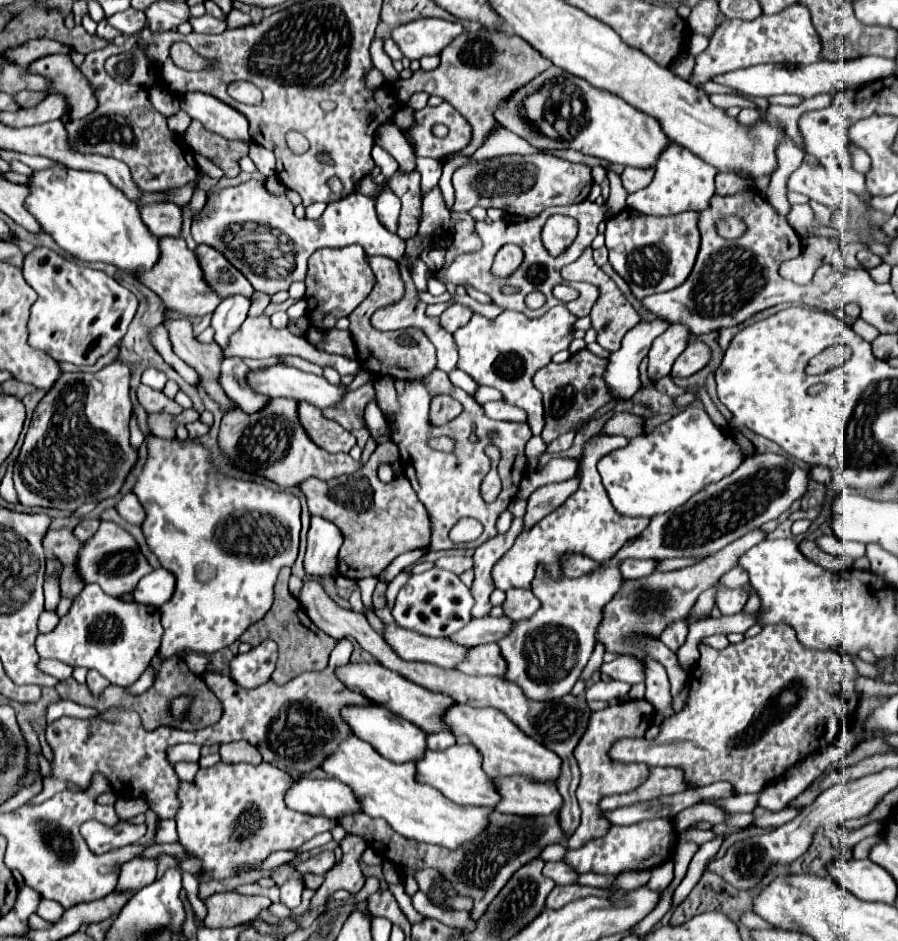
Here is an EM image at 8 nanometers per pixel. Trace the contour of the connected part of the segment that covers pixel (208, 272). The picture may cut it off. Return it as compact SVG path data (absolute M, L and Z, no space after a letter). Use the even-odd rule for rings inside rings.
M198 245L196 255L202 265L206 281L218 291L218 295L222 295L222 299L226 295L236 293L246 295L248 299L252 297L254 289L250 287L250 281L238 269L234 269L234 265L228 263L220 251L214 251L214 247Z

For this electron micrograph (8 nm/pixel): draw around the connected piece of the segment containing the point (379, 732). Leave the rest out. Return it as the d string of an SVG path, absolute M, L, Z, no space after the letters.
M352 705L342 711L342 717L352 727L356 737L360 737L362 741L368 741L374 749L380 751L380 755L384 755L394 763L406 763L406 761L416 763L426 753L426 733L416 725L412 725L410 721L394 715L382 705L370 705L370 707Z

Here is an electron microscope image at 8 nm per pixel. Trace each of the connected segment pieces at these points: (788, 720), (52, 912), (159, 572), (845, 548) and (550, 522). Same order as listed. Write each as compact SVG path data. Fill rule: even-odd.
M782 623L764 627L760 635L756 635L752 639L744 639L742 643L736 643L736 645L728 645L724 651L718 653L718 657L716 657L714 647L704 645L704 643L698 645L698 651L700 651L700 659L690 673L690 693L688 693L686 707L680 713L674 713L670 719L666 719L660 725L660 735L652 741L646 741L646 739L620 739L620 741L616 741L614 747L610 749L612 759L622 761L622 763L646 763L648 767L658 767L658 765L660 767L682 767L690 787L702 787L702 785L710 785L714 781L730 781L734 785L736 793L756 793L756 791L762 791L768 783L772 783L772 779L784 777L788 769L792 769L794 765L804 761L806 755L810 755L814 751L814 735L820 727L826 725L826 721L830 717L834 717L834 715L854 717L854 711L856 711L856 705L858 705L858 699L860 699L858 691L856 691L856 679L860 677L860 673L858 673L858 667L854 663L854 657L852 655L840 655L836 651L822 653L822 651L804 649L798 643L792 627L786 627Z
M42 899L36 913L38 913L42 919L54 923L54 921L58 921L58 919L64 915L64 911L66 911L66 909L64 909L60 903L54 903L54 901L50 901L50 899Z
M156 569L140 579L134 589L134 601L142 605L162 607L174 595L174 577L166 569Z
M822 535L820 539L816 539L816 543L830 555L852 555L854 559L866 557L866 547L862 543L854 543L854 541L840 541L834 535Z
M596 433L592 435L582 449L582 457L578 461L578 491L572 493L566 503L558 509L554 509L550 515L546 515L540 523L536 523L532 529L522 531L518 539L514 541L514 547L502 555L502 559L494 565L492 579L498 589L532 589L532 581L536 579L536 569L542 567L550 579L562 579L562 557L564 555L586 555L590 559L596 559L598 563L610 563L610 559L618 553L618 549L638 537L650 523L650 519L640 517L624 517L614 511L606 491L602 489L600 475L596 471L596 463L602 455L626 447L628 439L624 435L604 435Z

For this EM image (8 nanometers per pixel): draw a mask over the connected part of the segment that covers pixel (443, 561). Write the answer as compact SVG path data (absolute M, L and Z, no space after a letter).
M440 557L436 561L436 567L460 575L460 573L472 569L472 557Z

